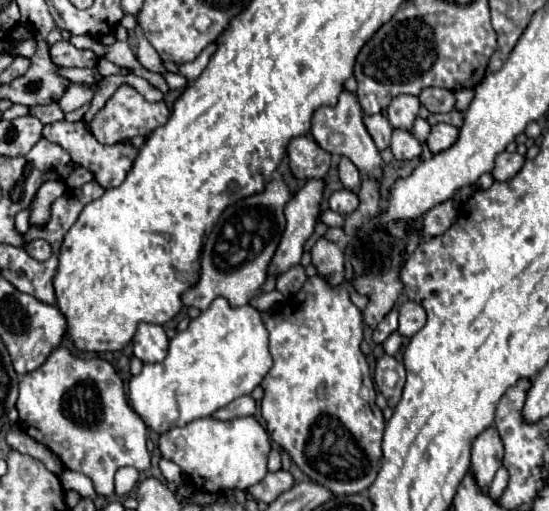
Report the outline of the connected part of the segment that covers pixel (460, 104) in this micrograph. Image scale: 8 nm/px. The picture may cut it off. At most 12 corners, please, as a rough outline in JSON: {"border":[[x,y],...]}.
{"border":[[470,88],[456,92],[456,108],[466,110],[474,92]]}

